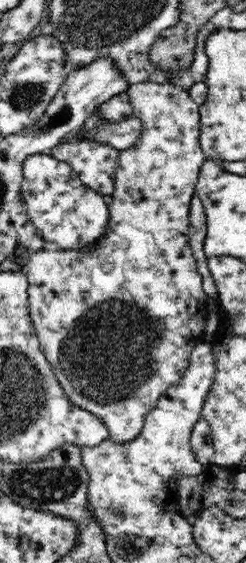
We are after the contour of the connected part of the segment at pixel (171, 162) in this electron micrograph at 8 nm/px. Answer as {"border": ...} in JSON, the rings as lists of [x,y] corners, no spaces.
{"border":[[[139,82],[129,86],[129,102],[133,106],[133,115],[141,120],[142,131],[140,138],[132,148],[119,151],[117,169],[114,173],[115,188],[112,194],[112,203],[108,208],[107,234],[102,236],[102,242],[98,246],[88,246],[86,250],[76,253],[58,250],[55,247],[46,248],[31,254],[25,264],[24,273],[29,286],[29,308],[32,324],[34,324],[39,344],[47,361],[51,364],[56,380],[63,388],[64,395],[78,408],[88,408],[88,412],[94,414],[108,429],[109,439],[117,443],[128,443],[139,436],[144,426],[145,417],[157,404],[157,400],[173,385],[180,384],[181,377],[189,365],[189,356],[192,350],[206,341],[205,322],[209,315],[209,300],[203,290],[203,278],[198,273],[196,259],[189,245],[189,212],[192,195],[195,194],[195,186],[202,168],[207,159],[203,148],[200,147],[200,102],[193,100],[188,92],[171,84],[159,84],[158,82]]]}

